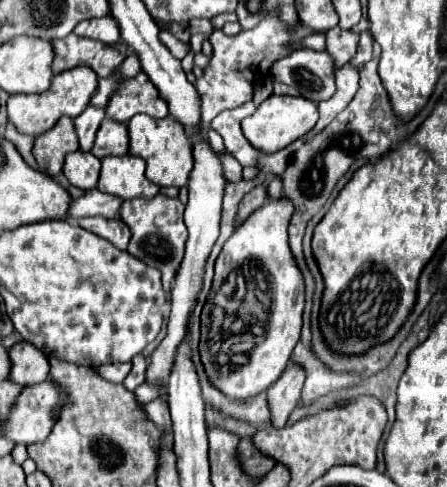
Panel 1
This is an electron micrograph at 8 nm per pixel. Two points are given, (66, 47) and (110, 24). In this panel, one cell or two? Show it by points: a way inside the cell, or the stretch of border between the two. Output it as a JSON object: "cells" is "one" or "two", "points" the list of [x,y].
{"cells":"two","points":[[72,33],[75,33],[77,36],[80,37],[92,38],[93,40],[101,40],[101,42],[104,42],[105,44],[114,45]]}

